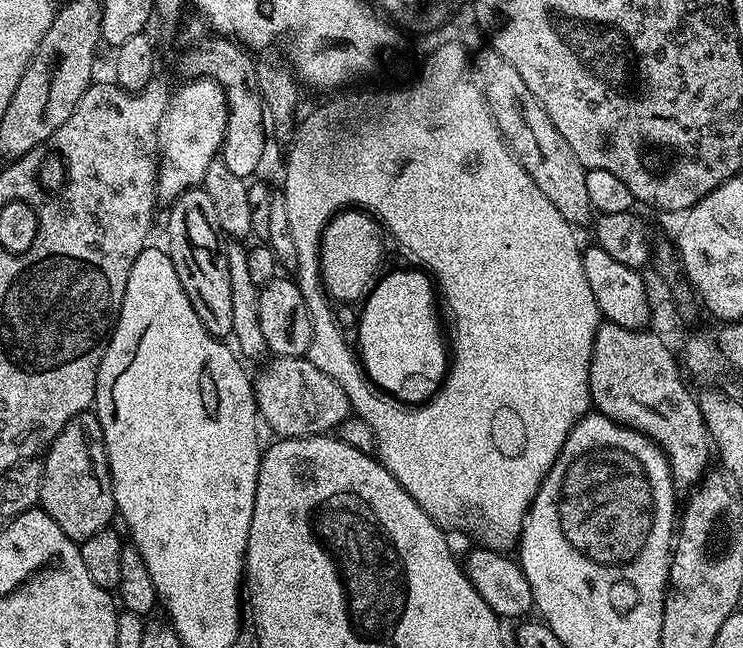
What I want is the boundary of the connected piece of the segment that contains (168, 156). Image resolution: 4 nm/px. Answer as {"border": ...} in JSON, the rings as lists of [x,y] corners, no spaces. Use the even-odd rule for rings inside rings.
{"border":[[[192,78],[180,89],[175,89],[169,99],[164,121],[160,123],[160,155],[158,175],[156,177],[156,194],[161,201],[171,202],[181,196],[187,188],[203,185],[206,168],[212,160],[221,155],[224,141],[228,138],[228,95],[218,82],[207,78]]]}

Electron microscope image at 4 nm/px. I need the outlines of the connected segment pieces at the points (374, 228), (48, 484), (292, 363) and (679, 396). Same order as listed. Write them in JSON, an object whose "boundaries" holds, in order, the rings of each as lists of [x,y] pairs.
{"boundaries":[[[[341,210],[328,221],[320,236],[320,277],[325,293],[332,295],[333,301],[360,302],[371,292],[382,272],[380,259],[384,256],[384,244],[380,232],[381,225],[364,210]]],[[[89,410],[70,418],[70,422],[62,426],[60,433],[48,445],[42,459],[44,473],[39,507],[50,514],[58,526],[62,526],[62,534],[79,542],[113,523],[112,516],[114,520],[117,510],[112,493],[112,475],[102,426],[95,411]]],[[[276,356],[261,370],[255,373],[256,410],[280,438],[306,438],[323,436],[339,429],[340,423],[352,412],[342,386],[330,378],[308,359],[298,356]]],[[[601,323],[590,358],[591,407],[606,418],[649,436],[666,454],[672,481],[688,490],[699,485],[709,471],[708,455],[713,455],[714,445],[702,418],[700,401],[680,377],[681,365],[678,360],[676,365],[667,342],[652,331]]]]}

